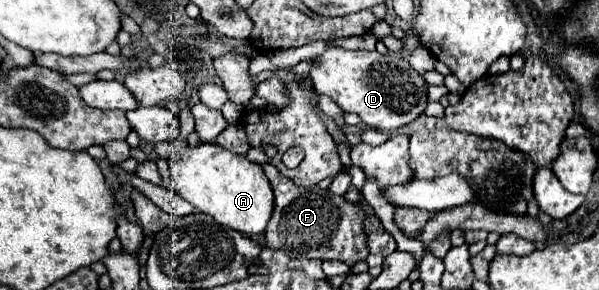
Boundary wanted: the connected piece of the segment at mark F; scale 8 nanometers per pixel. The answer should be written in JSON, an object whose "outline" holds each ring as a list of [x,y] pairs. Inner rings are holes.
{"outline":[[[263,164],[263,170],[275,194],[273,216],[265,230],[267,246],[285,250],[291,258],[341,260],[347,266],[353,266],[355,262],[365,260],[369,256],[367,236],[363,232],[365,212],[359,204],[349,204],[343,196],[335,196],[329,190],[321,190],[319,186],[295,186],[271,164]]]}

